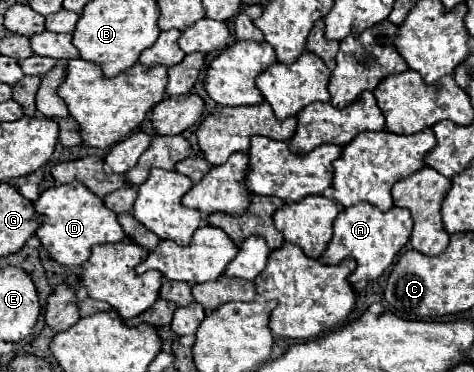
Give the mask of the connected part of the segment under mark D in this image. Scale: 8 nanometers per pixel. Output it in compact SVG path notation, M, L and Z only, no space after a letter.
M82 182L60 184L44 190L34 202L36 212L42 216L42 224L36 230L42 246L50 256L64 266L82 266L92 252L92 246L106 242L122 242L126 234L116 220L116 214L106 208L104 200L94 196Z

